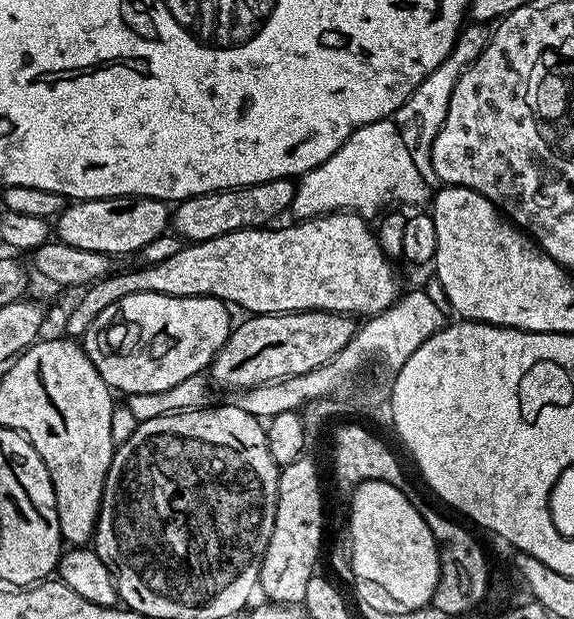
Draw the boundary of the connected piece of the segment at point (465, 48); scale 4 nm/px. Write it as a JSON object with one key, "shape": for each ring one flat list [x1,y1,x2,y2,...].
{"shape":[[469,23,459,31,457,40,454,42,452,52,443,60,436,69,428,74,420,84,409,94,408,100,401,105,394,115,397,131,400,132,401,140,407,145,411,153,412,161,419,169,429,189,437,189,441,182,436,176,436,170,432,167,432,144,443,126,444,119,448,114,448,103,451,100,452,89,456,86,459,76,476,60,484,50,487,40,490,39,491,29,483,23]]}

